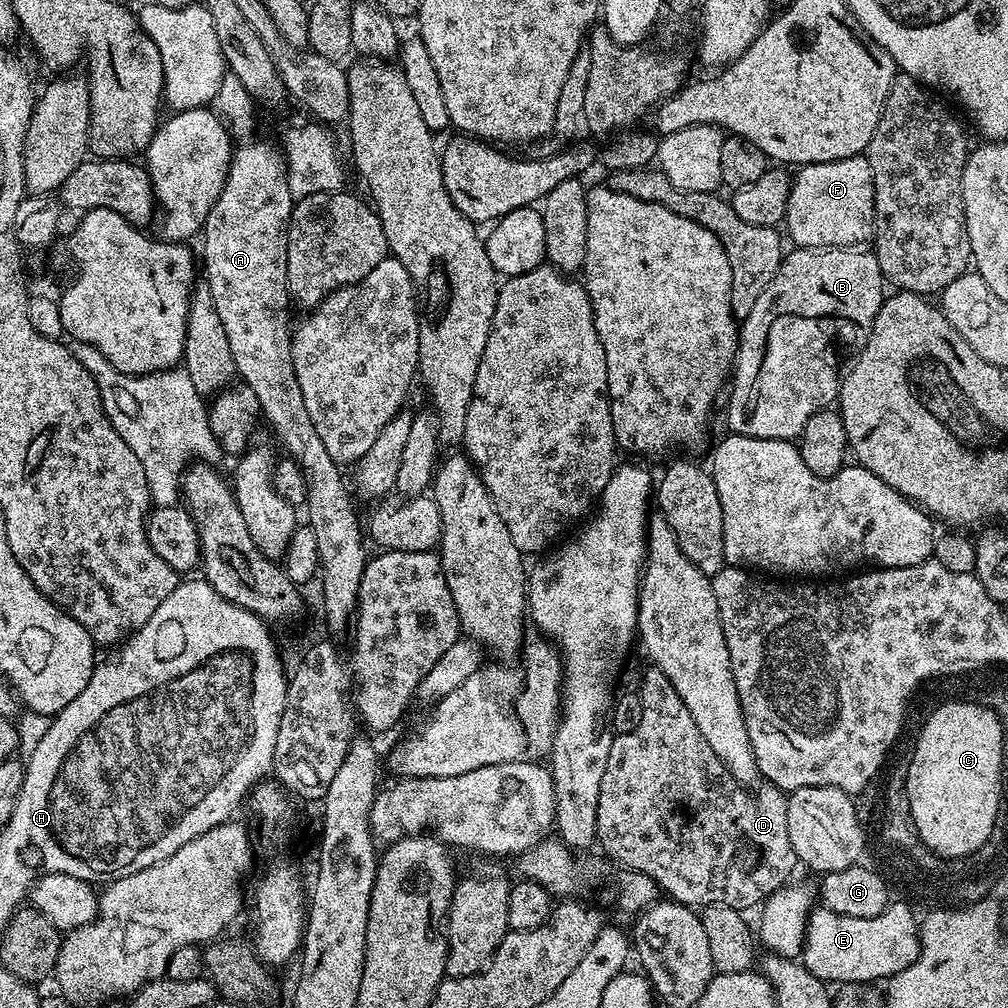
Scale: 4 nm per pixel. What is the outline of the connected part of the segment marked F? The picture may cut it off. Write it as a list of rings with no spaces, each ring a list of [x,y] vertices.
[[[866,155],[842,158],[821,164],[805,164],[797,176],[791,177],[792,189],[788,195],[788,209],[783,223],[788,224],[788,236],[797,248],[850,248],[864,246],[873,239],[875,230],[874,178]]]

